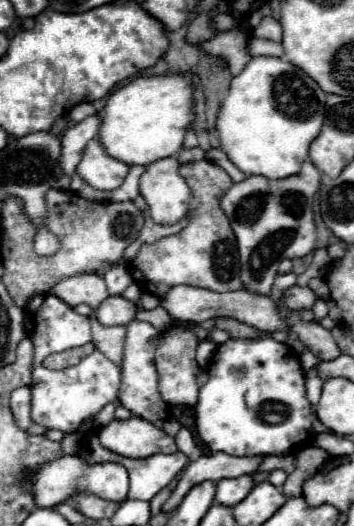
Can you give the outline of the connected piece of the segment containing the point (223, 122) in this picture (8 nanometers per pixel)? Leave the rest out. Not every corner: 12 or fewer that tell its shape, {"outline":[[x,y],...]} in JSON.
{"outline":[[251,57],[217,113],[245,175],[299,173],[327,93]]}

